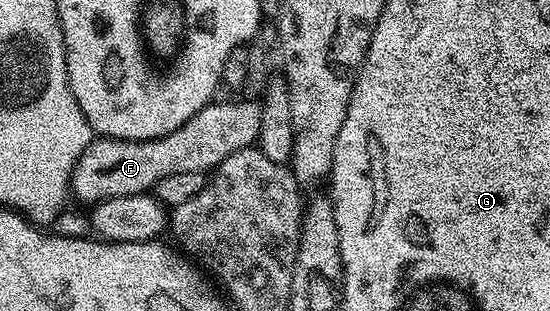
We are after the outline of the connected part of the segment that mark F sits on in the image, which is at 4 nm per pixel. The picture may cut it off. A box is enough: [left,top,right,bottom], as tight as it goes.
[71,100,261,204]

